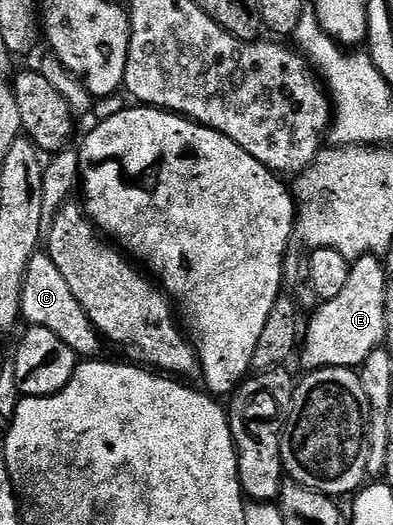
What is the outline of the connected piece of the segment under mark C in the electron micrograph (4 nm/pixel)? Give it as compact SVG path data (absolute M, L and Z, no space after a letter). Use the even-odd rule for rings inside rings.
M38 253L31 257L31 265L27 265L27 277L23 281L24 322L34 327L51 329L63 345L67 345L79 357L97 357L103 348L103 340L91 325L91 317L83 313L79 301L75 301L75 293L71 293L67 281L55 269L55 261L51 261L48 253Z

